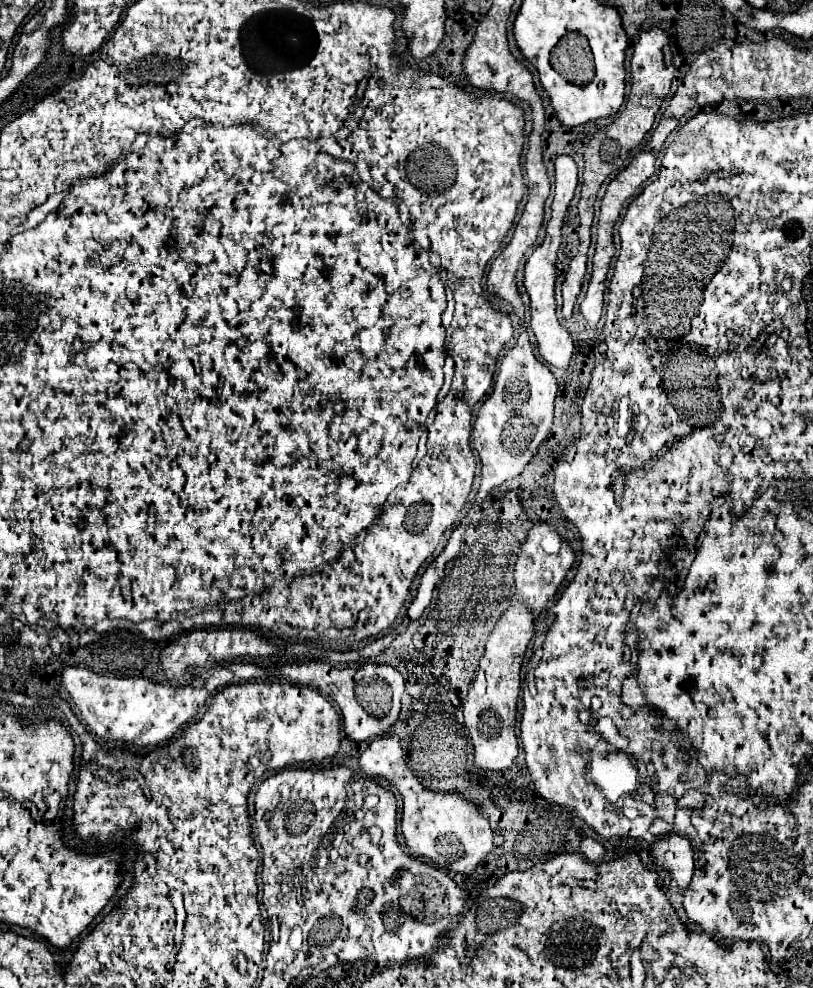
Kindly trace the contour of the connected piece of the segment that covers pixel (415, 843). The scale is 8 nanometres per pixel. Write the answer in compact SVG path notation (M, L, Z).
M378 737L358 759L362 775L378 775L390 781L402 795L402 835L408 853L416 859L428 859L444 873L472 875L478 863L492 851L492 829L476 805L466 801L458 793L438 793L434 785L428 785L428 767L422 765L422 777L408 769L398 737Z

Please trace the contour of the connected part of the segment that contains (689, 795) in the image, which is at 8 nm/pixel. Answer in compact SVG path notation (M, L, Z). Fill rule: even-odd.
M690 789L679 800L679 808L676 810L683 810L684 816L689 816L685 810L699 809L704 806L704 797L700 790Z

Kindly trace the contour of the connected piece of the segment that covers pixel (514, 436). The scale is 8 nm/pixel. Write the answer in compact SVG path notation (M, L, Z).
M522 337L498 361L498 377L494 389L482 403L474 421L472 439L482 463L482 483L474 505L480 505L480 501L484 501L484 497L496 489L496 485L504 485L504 481L520 481L526 465L530 465L540 443L550 433L558 383L549 369L536 359L536 355L532 361L532 349L529 340Z

